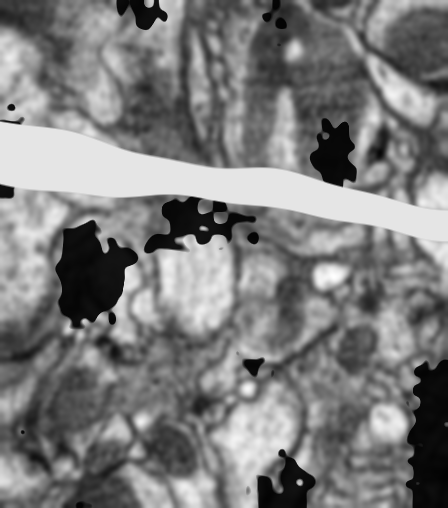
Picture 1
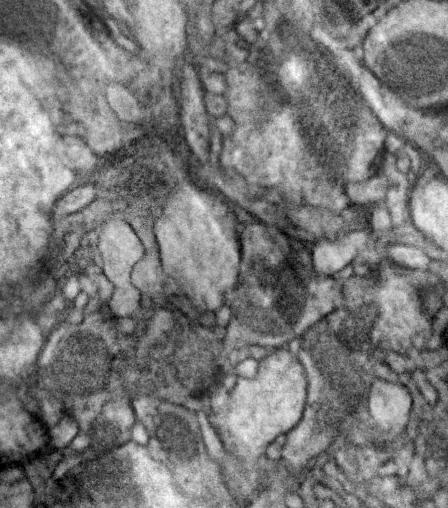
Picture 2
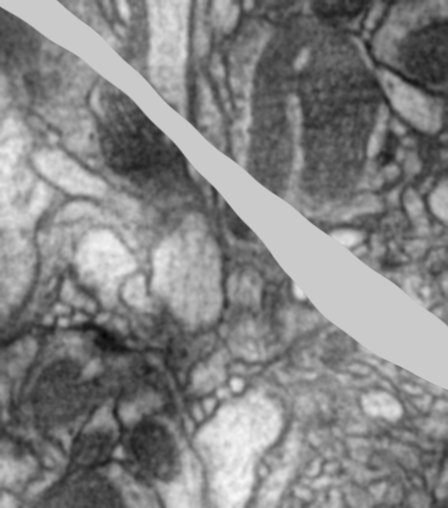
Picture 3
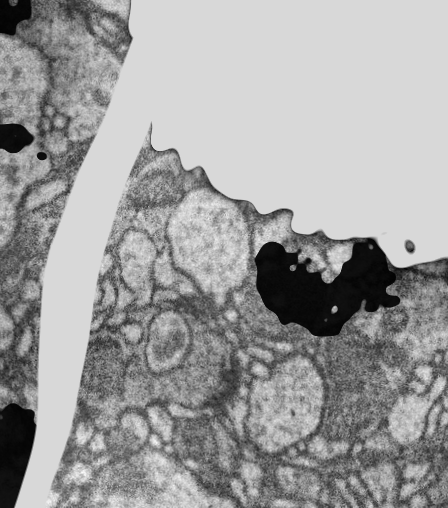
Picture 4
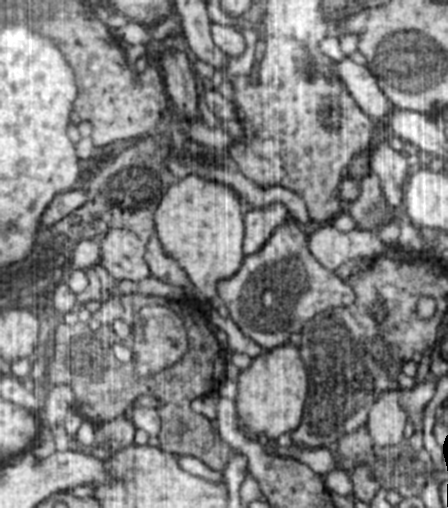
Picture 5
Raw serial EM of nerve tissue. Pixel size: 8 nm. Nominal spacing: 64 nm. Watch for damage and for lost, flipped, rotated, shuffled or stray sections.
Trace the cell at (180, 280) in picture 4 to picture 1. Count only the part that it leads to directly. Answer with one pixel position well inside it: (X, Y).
(143, 308)

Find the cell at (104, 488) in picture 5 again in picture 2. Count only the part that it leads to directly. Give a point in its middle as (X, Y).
(120, 501)

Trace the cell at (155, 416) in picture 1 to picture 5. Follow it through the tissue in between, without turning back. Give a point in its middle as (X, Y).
(148, 419)

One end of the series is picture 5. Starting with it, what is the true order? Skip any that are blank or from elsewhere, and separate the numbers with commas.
5, 4, 2, 1, 3

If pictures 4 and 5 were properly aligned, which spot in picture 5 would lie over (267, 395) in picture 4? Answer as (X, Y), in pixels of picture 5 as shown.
(251, 389)

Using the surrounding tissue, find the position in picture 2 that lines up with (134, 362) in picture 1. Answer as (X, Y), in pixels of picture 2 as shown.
(135, 335)

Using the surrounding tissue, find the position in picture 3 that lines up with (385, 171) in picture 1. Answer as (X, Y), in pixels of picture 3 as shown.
(394, 173)

